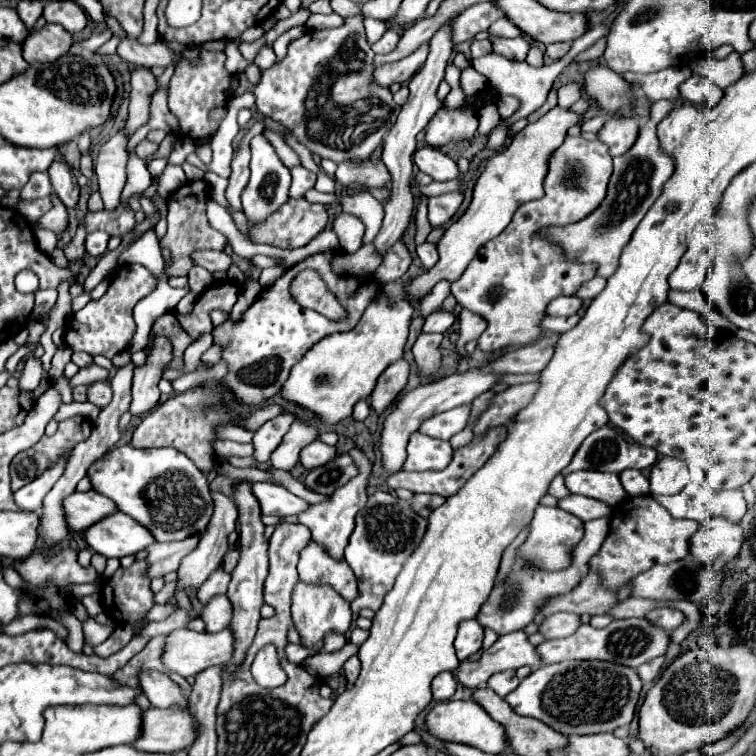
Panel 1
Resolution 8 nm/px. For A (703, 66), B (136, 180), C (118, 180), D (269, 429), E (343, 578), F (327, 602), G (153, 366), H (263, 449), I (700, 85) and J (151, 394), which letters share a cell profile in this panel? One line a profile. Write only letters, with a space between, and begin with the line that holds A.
A
B
C
D H
E
F
G J
I

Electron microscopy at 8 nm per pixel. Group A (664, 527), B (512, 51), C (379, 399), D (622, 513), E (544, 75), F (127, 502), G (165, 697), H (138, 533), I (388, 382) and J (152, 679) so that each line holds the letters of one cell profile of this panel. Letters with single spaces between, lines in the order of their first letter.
A D
B
C I
E
F
G J
H

